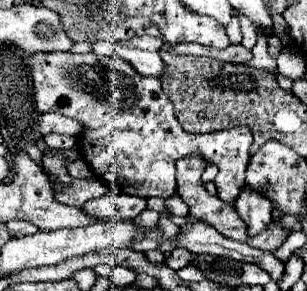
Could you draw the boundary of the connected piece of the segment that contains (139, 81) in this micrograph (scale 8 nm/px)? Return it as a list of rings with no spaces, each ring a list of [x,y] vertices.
[[[35,53],[31,59],[35,79],[35,105],[39,113],[57,111],[83,125],[81,155],[103,179],[123,181],[123,187],[139,191],[141,197],[167,199],[177,193],[177,159],[199,153],[207,163],[217,165],[217,195],[225,203],[237,201],[243,189],[245,163],[253,135],[249,127],[231,127],[217,133],[187,133],[161,89],[161,81],[139,75],[119,57],[99,57],[95,53]]]

